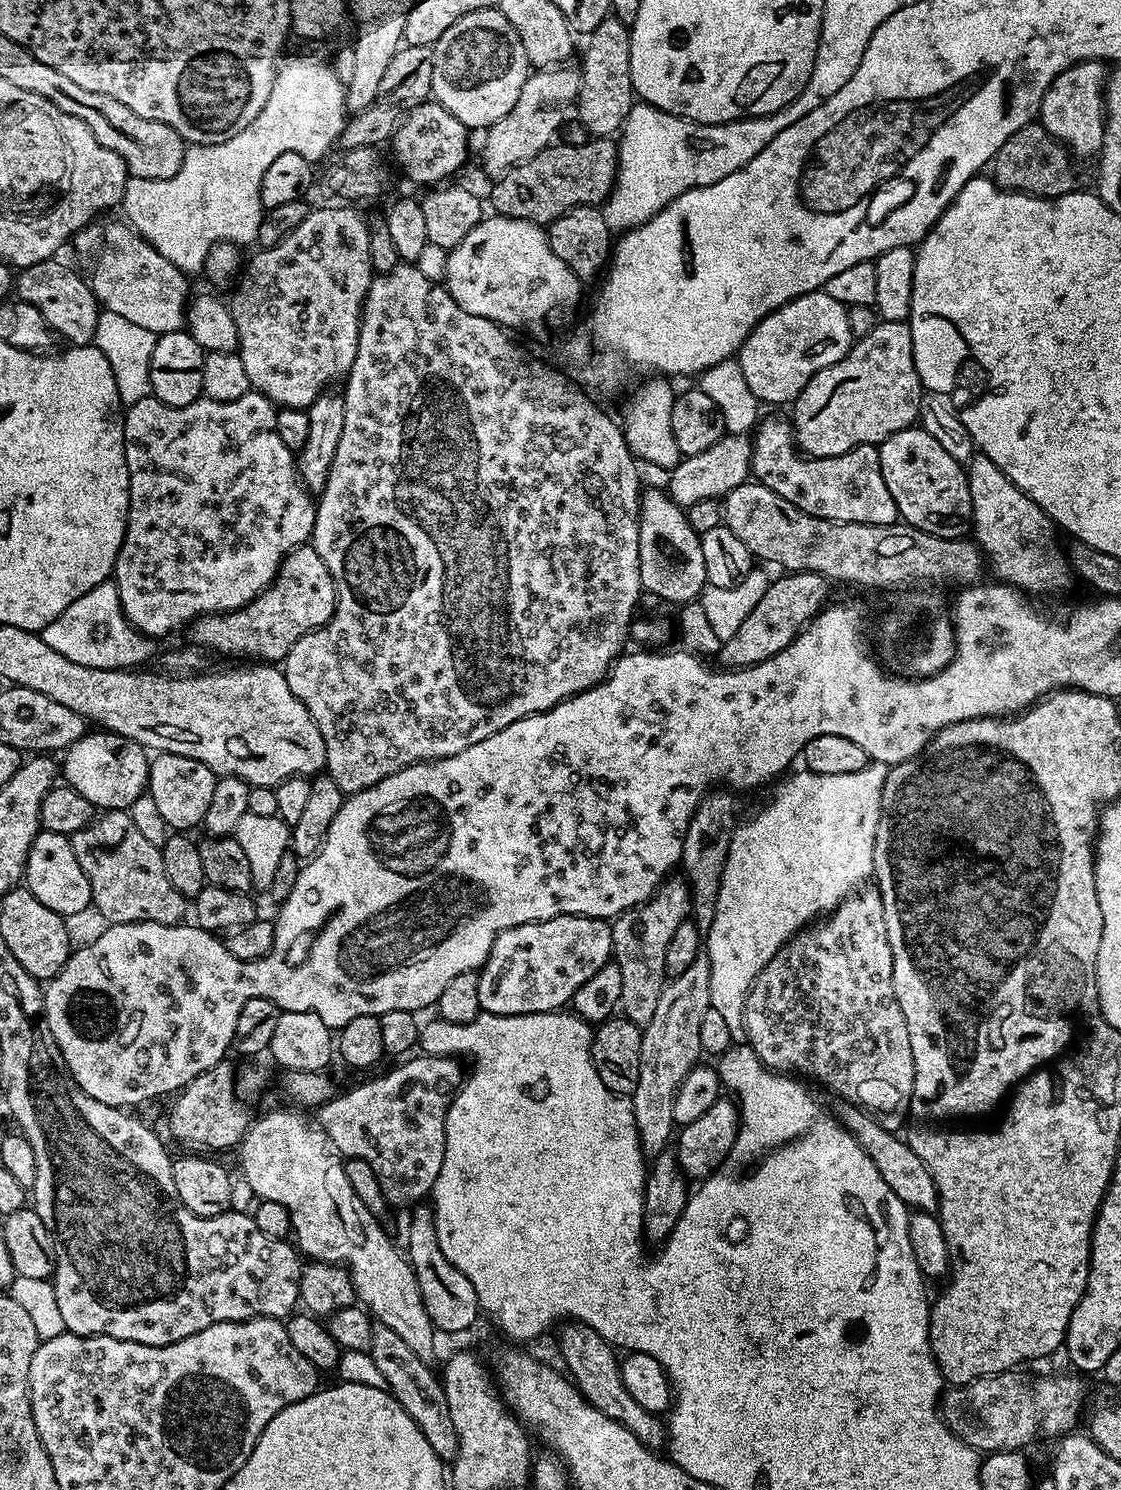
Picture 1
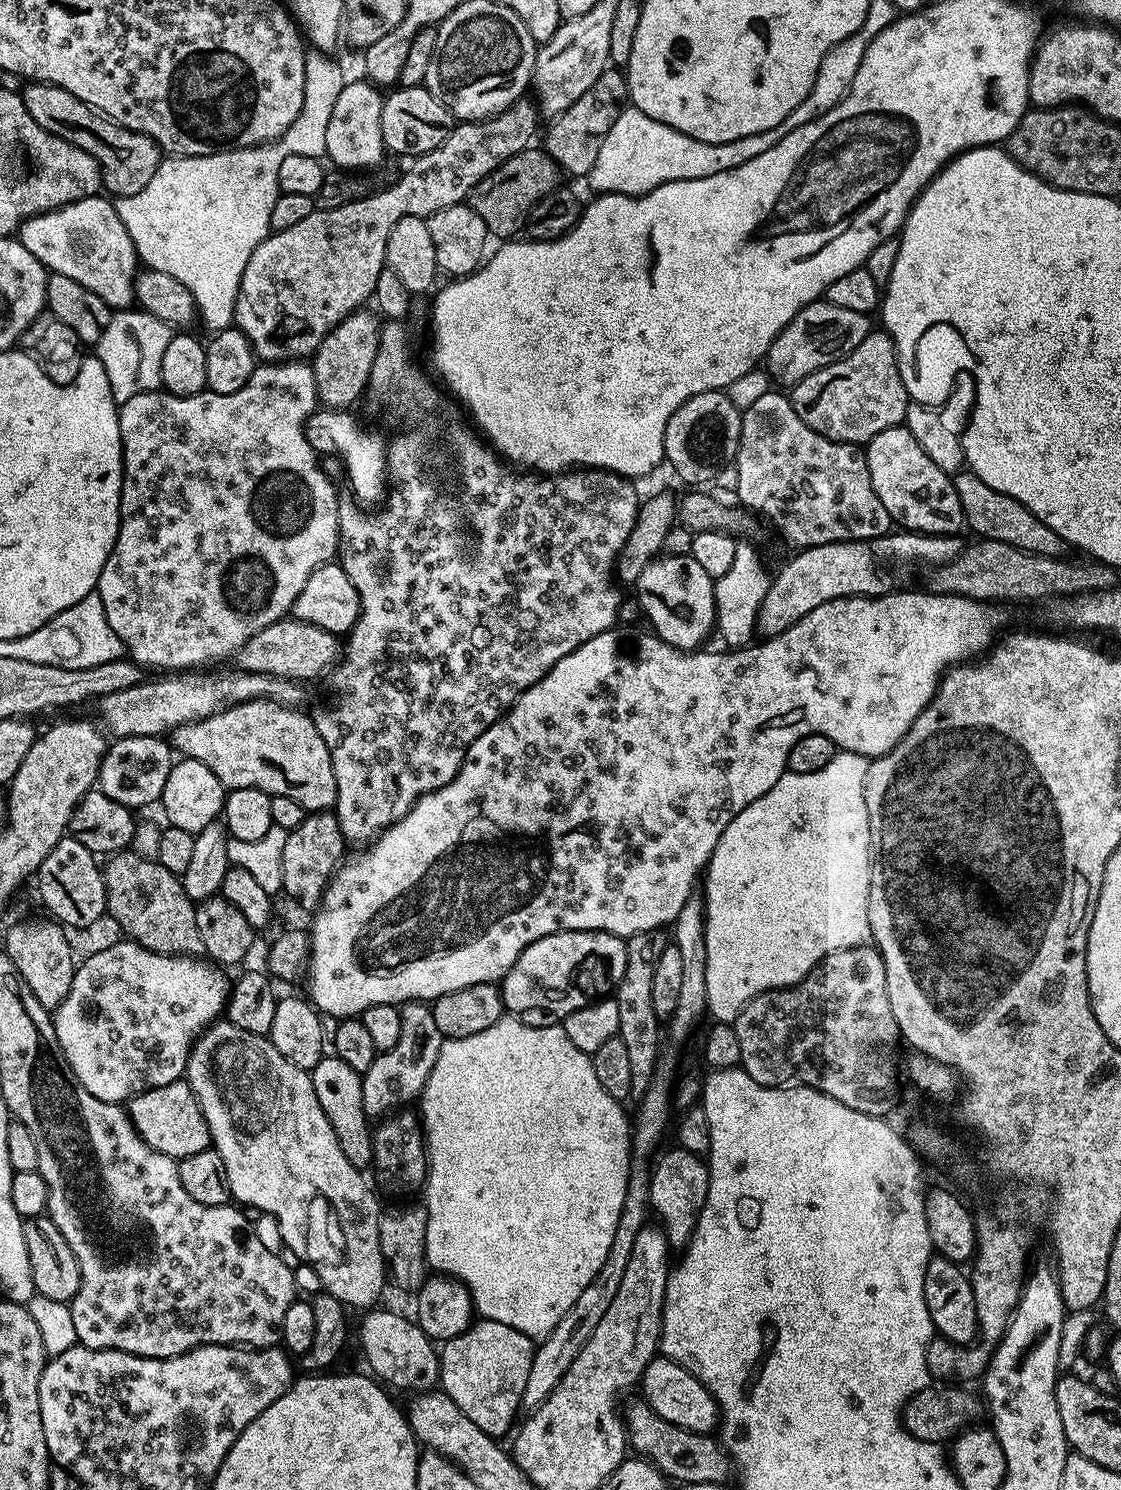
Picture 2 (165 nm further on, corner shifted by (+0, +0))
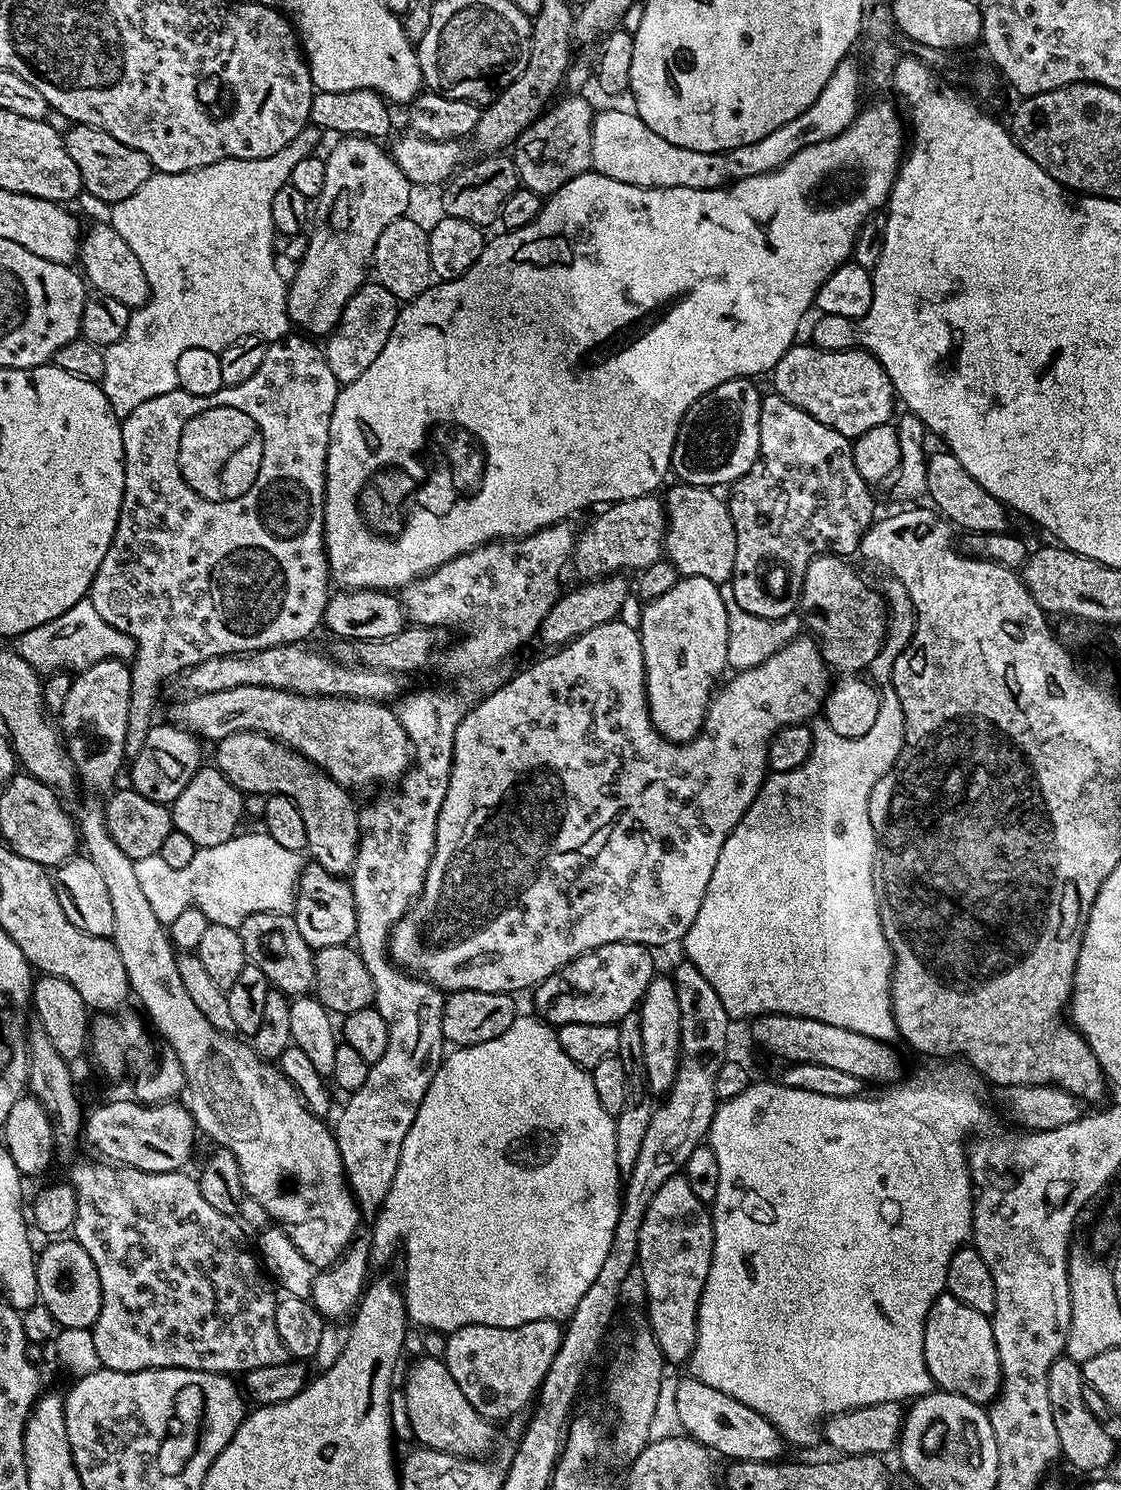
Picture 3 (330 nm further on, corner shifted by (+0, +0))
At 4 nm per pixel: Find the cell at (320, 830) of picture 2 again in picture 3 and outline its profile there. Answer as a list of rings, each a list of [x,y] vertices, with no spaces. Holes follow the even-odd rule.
[[[305,863],[296,883],[296,901],[290,915],[298,926],[298,934],[306,938],[312,949],[348,944],[356,935],[356,907],[351,883],[344,876],[330,874],[320,864]]]

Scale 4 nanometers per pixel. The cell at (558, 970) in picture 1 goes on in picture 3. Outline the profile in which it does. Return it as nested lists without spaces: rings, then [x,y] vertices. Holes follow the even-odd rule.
[[[614,942],[613,944],[603,944],[592,952],[582,954],[577,960],[570,961],[563,970],[536,985],[534,995],[536,995],[537,1010],[535,1009],[535,1011],[553,1026],[570,1022],[619,1025],[620,1020],[626,1018],[626,1014],[639,1009],[640,1000],[646,994],[646,986],[650,986],[652,981],[654,969],[652,969],[652,956],[648,952],[651,951],[643,944]]]

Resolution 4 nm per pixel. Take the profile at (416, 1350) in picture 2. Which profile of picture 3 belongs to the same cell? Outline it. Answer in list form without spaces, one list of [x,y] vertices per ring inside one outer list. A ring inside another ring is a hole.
[[[421,1355],[412,1362],[404,1376],[404,1416],[415,1443],[455,1456],[487,1457],[496,1440],[493,1421],[478,1414],[478,1410],[466,1402],[466,1394],[462,1394],[458,1382],[454,1382],[443,1359]]]

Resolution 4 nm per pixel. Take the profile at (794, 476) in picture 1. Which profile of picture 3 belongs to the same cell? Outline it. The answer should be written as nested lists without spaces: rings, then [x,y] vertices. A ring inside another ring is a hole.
[[[769,394],[769,396],[765,395],[761,399],[760,413],[758,414],[758,446],[760,447],[760,453],[754,462],[754,466],[741,480],[737,480],[735,484],[731,485],[730,492],[732,492],[732,497],[727,497],[726,500],[728,513],[732,515],[734,534],[736,535],[734,570],[730,581],[730,587],[732,587],[730,600],[738,602],[738,606],[742,606],[742,610],[754,618],[788,620],[791,617],[791,612],[793,614],[797,611],[805,572],[807,567],[810,566],[812,559],[828,553],[833,554],[833,556],[852,558],[852,555],[855,557],[859,553],[860,542],[866,534],[866,530],[874,522],[874,515],[872,516],[872,492],[868,489],[871,488],[869,481],[864,480],[862,474],[858,474],[858,466],[854,466],[853,441],[847,436],[838,434],[838,430],[830,430],[830,426],[822,426],[822,422],[818,422],[818,418],[810,418],[810,414],[806,414],[806,410],[798,410],[798,406],[786,402],[786,398]]]

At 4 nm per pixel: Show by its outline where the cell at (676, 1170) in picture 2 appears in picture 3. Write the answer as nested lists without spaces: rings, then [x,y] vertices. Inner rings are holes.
[[[684,1175],[671,1176],[666,1178],[666,1182],[658,1189],[658,1194],[654,1194],[654,1202],[646,1206],[646,1218],[642,1218],[642,1234],[638,1238],[638,1276],[644,1279],[644,1296],[648,1299],[648,1320],[647,1327],[651,1328],[658,1346],[662,1350],[665,1361],[669,1365],[680,1364],[691,1361],[692,1351],[696,1349],[696,1335],[698,1334],[698,1306],[702,1298],[702,1290],[706,1286],[706,1278],[710,1274],[710,1262],[712,1261],[712,1251],[714,1250],[714,1230],[712,1229],[712,1214],[709,1205],[703,1204],[690,1190],[690,1182],[686,1182]]]

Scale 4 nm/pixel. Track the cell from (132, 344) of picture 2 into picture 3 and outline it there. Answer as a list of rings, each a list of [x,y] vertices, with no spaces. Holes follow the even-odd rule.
[[[309,126],[302,129],[298,134],[298,138],[291,140],[287,146],[282,150],[278,150],[278,154],[273,156],[258,158],[257,160],[223,160],[182,174],[156,172],[149,180],[142,182],[142,186],[138,186],[138,190],[134,190],[134,194],[130,194],[130,198],[122,198],[122,202],[111,205],[112,217],[110,217],[110,223],[112,229],[118,234],[122,234],[122,242],[126,242],[126,246],[130,246],[130,250],[134,250],[138,262],[142,262],[142,270],[146,274],[150,293],[148,303],[142,308],[135,309],[129,315],[128,325],[122,334],[122,338],[118,338],[118,342],[114,342],[110,347],[104,349],[106,370],[104,371],[102,387],[110,406],[117,416],[121,418],[129,416],[134,410],[138,410],[138,406],[142,406],[142,402],[150,402],[150,398],[158,398],[162,394],[177,391],[178,357],[185,350],[201,348],[202,350],[214,350],[220,353],[226,346],[230,346],[230,342],[234,342],[243,336],[260,336],[266,342],[271,342],[289,335],[288,284],[286,280],[280,277],[280,272],[276,269],[276,256],[272,253],[274,229],[270,218],[270,202],[274,202],[274,194],[278,194],[278,190],[282,190],[282,186],[291,181],[294,166],[317,151],[316,143],[319,142],[320,136],[322,137],[321,129]]]

